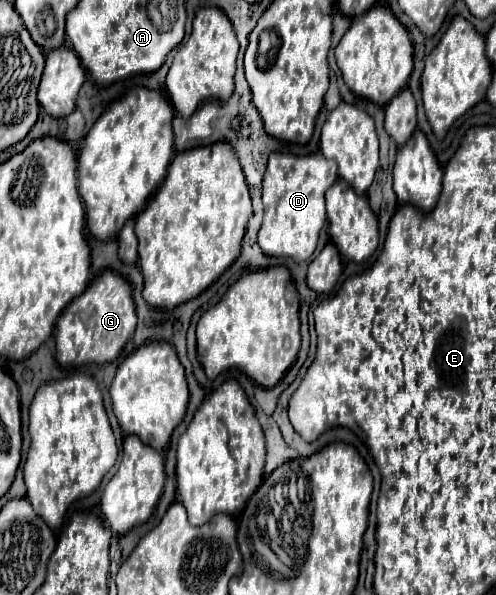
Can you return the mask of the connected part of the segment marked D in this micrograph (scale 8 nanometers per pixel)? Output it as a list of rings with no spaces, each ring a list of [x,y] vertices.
[[[272,152],[264,174],[264,218],[260,224],[258,244],[266,256],[286,256],[296,262],[308,260],[318,244],[322,226],[326,224],[324,192],[338,180],[338,166],[322,154],[292,156]]]

